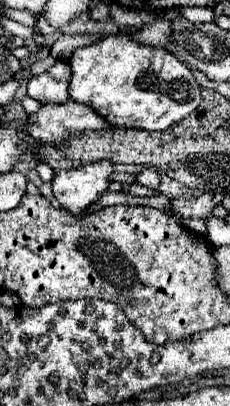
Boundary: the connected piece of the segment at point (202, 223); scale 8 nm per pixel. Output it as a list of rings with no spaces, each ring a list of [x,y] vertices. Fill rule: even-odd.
[[[203,218],[184,219],[182,226],[198,235],[200,235],[200,233],[206,234],[207,232],[206,220]]]

